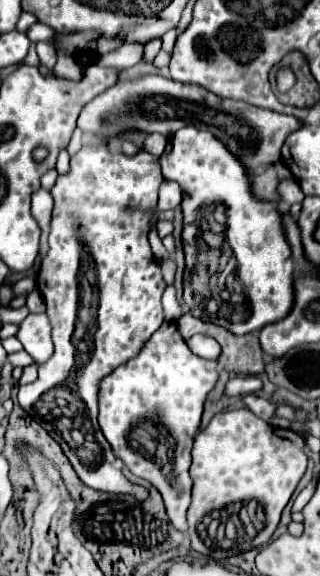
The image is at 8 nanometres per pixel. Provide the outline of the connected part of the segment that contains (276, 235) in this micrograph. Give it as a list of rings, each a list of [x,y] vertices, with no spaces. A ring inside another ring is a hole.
[[[182,128],[168,138],[160,156],[162,176],[176,180],[182,188],[184,212],[184,252],[198,250],[198,214],[206,204],[224,204],[226,230],[224,240],[232,248],[238,262],[238,276],[242,278],[246,296],[250,298],[250,318],[246,322],[218,322],[232,334],[250,334],[262,330],[270,322],[280,322],[294,306],[294,262],[292,252],[282,232],[278,204],[262,202],[250,194],[250,180],[242,164],[226,150],[226,146],[212,134],[198,128]]]

